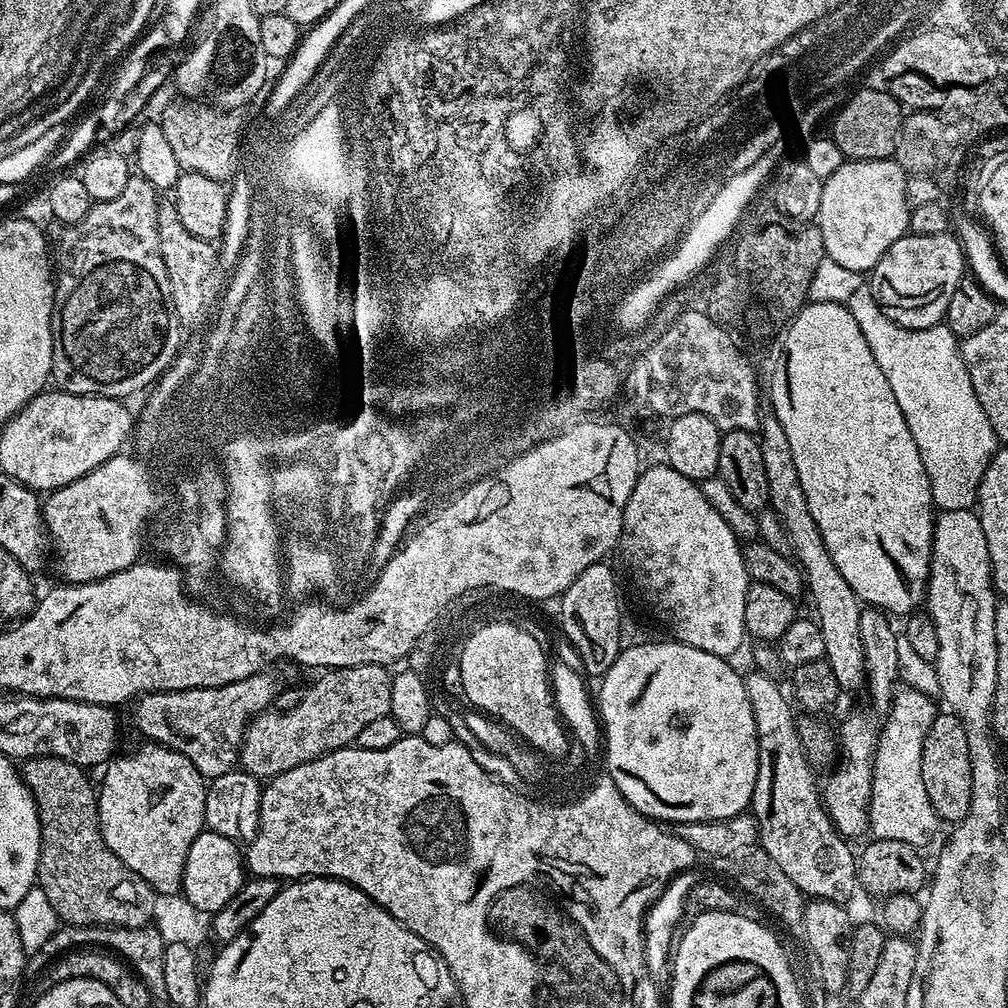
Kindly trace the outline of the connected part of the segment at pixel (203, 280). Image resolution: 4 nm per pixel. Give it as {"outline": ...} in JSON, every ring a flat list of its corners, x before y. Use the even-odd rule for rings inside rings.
{"outline":[[172,206,159,209,156,232,160,236,160,257,164,263,166,288,170,293,170,308,175,319,182,320,188,328,196,328,204,323,207,325,210,320,207,308,211,304,212,308,217,303,222,291,222,272,217,267,217,249,209,241,190,234,190,230,182,226,175,207]]}

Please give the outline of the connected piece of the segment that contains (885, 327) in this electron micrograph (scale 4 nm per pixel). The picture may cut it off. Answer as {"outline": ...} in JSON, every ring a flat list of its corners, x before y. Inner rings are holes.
{"outline":[[868,286,854,290,846,303,850,314,854,314,854,322,858,322,858,330,866,338,866,346,870,346,870,354,874,354,874,362,878,362,882,374,886,374,886,382,890,382,890,390,894,390,894,402,898,402,906,426,910,426,910,434,922,454,922,466,926,466,926,478,930,478,933,505,940,512,975,509,980,483,997,450,998,437,994,426,990,426,990,418,986,418,986,410,982,410,982,402,978,402,978,394,974,394,974,382,970,382,970,370,966,370,958,337,944,322,929,328,904,328,885,314]]}

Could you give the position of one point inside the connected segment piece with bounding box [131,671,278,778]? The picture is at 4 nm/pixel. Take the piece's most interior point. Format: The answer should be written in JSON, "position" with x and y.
{"position":[207,724]}

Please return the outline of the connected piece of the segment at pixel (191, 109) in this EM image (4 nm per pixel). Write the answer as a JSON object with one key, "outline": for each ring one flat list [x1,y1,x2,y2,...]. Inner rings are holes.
{"outline":[[180,102,172,104,158,120,160,128,166,134,166,142,174,150,174,158,185,172,206,174,221,182,233,179,237,171,237,152,240,146,241,133,239,118,228,110,221,110,203,102]]}

